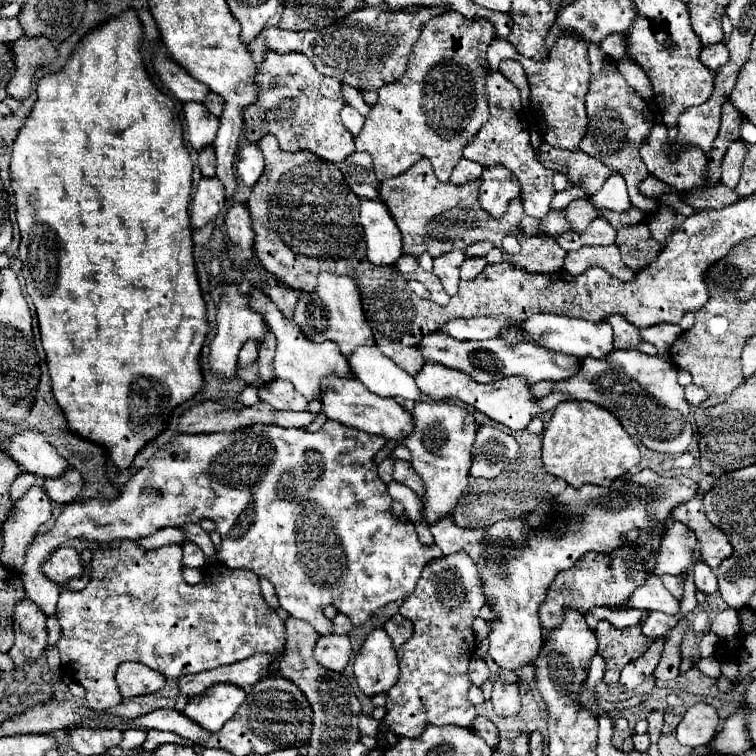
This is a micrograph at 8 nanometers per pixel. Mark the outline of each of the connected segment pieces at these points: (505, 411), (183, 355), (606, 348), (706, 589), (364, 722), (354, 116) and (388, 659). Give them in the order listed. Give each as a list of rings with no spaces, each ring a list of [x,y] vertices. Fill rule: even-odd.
[[[426,362],[422,366],[422,370],[416,374],[416,384],[420,388],[422,394],[426,394],[430,400],[442,400],[442,398],[458,398],[470,406],[474,406],[476,410],[480,410],[482,414],[490,416],[492,420],[512,428],[514,432],[526,430],[528,424],[534,418],[542,416],[542,410],[538,406],[538,400],[530,388],[532,382],[524,380],[524,376],[510,376],[510,378],[502,378],[496,380],[492,384],[480,384],[476,380],[472,380],[472,376],[464,374],[464,372],[456,372],[450,368],[444,368],[442,364],[434,364],[434,362]]]
[[[124,12],[116,20],[108,20],[102,28],[90,32],[70,56],[66,68],[58,74],[48,74],[38,82],[38,100],[32,114],[26,118],[20,130],[10,162],[10,178],[16,196],[16,220],[20,226],[22,242],[18,248],[18,258],[22,260],[22,276],[26,280],[26,292],[36,306],[36,318],[40,326],[40,340],[46,352],[48,372],[52,378],[52,394],[56,404],[66,416],[68,430],[72,434],[96,442],[102,446],[116,470],[126,470],[132,466],[136,454],[156,440],[168,426],[170,414],[176,406],[192,400],[204,386],[204,376],[200,368],[200,352],[208,336],[206,302],[198,286],[198,274],[192,256],[192,228],[188,222],[188,204],[192,192],[192,160],[184,146],[182,126],[174,102],[162,94],[148,72],[144,70],[140,56],[142,28],[136,12]]]
[[[534,314],[528,318],[520,328],[532,338],[536,346],[546,346],[548,350],[554,352],[564,352],[564,354],[574,354],[580,358],[604,358],[612,350],[612,340],[600,340],[594,336],[594,324],[578,318],[566,318],[566,316],[556,316],[556,314]]]
[[[696,562],[692,576],[694,576],[694,584],[696,584],[696,588],[702,590],[704,594],[714,594],[714,592],[718,590],[716,574],[714,574],[714,570],[708,568],[708,564],[704,564],[704,562]]]
[[[364,714],[358,716],[358,728],[360,728],[362,734],[376,736],[376,734],[378,734],[378,724],[380,724],[378,720],[374,720],[374,718],[366,718]]]
[[[344,106],[344,108],[340,110],[340,118],[342,118],[344,128],[346,128],[352,136],[358,136],[358,134],[360,134],[360,130],[362,130],[362,126],[364,126],[364,116],[362,116],[358,110],[354,110],[352,106]]]
[[[374,630],[364,640],[354,658],[354,676],[366,696],[388,692],[398,680],[398,658],[390,636],[384,630]]]

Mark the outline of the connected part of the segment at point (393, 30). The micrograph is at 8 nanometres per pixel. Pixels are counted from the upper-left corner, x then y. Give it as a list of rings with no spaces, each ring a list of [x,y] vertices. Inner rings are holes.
[[[386,4],[364,6],[350,12],[340,20],[340,30],[324,28],[324,34],[312,32],[286,32],[280,28],[266,28],[266,42],[276,52],[302,52],[306,54],[318,72],[338,78],[356,90],[378,90],[382,84],[398,80],[408,64],[412,46],[416,44],[422,24],[442,14],[444,8],[408,8],[394,12]],[[378,56],[378,60],[376,60]]]

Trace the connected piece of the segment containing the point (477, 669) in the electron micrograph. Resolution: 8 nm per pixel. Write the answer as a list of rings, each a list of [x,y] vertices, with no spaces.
[[[474,658],[474,660],[470,662],[470,680],[472,680],[476,686],[482,686],[488,678],[490,678],[490,670],[488,670],[486,662],[480,660],[480,658]]]

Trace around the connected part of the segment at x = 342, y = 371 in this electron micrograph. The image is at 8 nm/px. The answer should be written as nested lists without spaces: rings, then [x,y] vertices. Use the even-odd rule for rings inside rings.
[[[260,296],[254,300],[254,310],[268,320],[270,330],[274,332],[278,344],[276,344],[276,354],[274,354],[274,376],[288,380],[294,384],[294,388],[304,394],[308,400],[318,398],[320,394],[320,380],[324,376],[342,376],[342,378],[352,378],[352,372],[348,368],[346,358],[340,354],[338,346],[332,342],[324,344],[310,344],[310,340],[300,332],[300,326],[294,320],[288,320],[280,314],[280,310],[268,300],[268,296]]]

